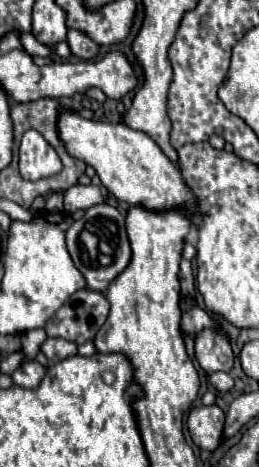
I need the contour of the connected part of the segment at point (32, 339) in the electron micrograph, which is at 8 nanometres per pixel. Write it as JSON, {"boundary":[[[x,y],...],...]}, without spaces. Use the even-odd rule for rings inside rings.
{"boundary":[[[40,328],[40,330],[32,330],[32,332],[26,332],[22,334],[20,342],[22,342],[22,354],[26,356],[26,360],[34,360],[36,354],[40,352],[40,346],[42,342],[46,340],[46,332]]]}

